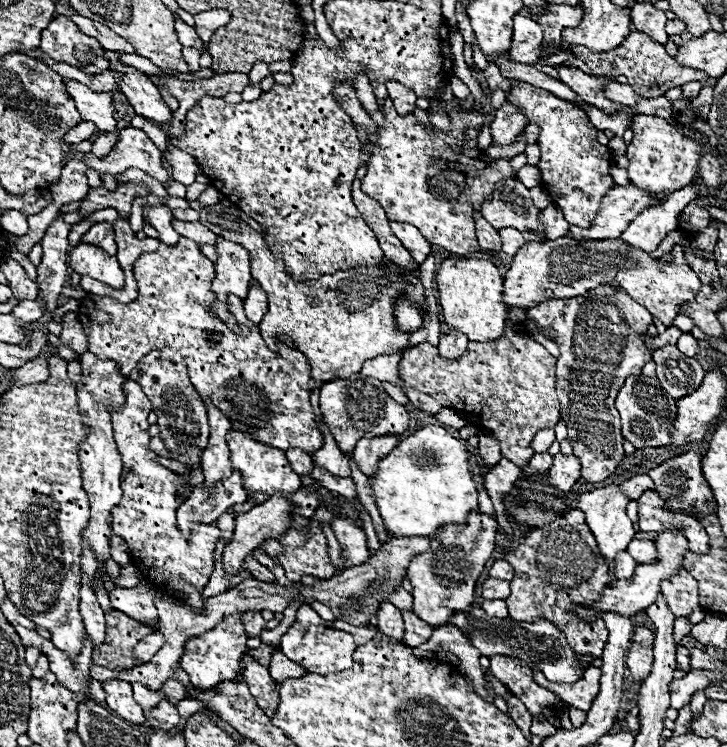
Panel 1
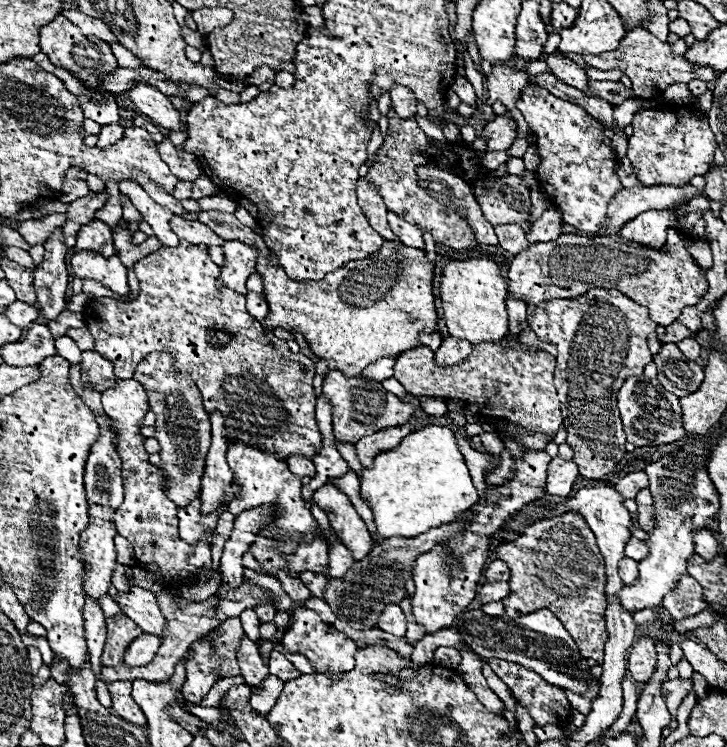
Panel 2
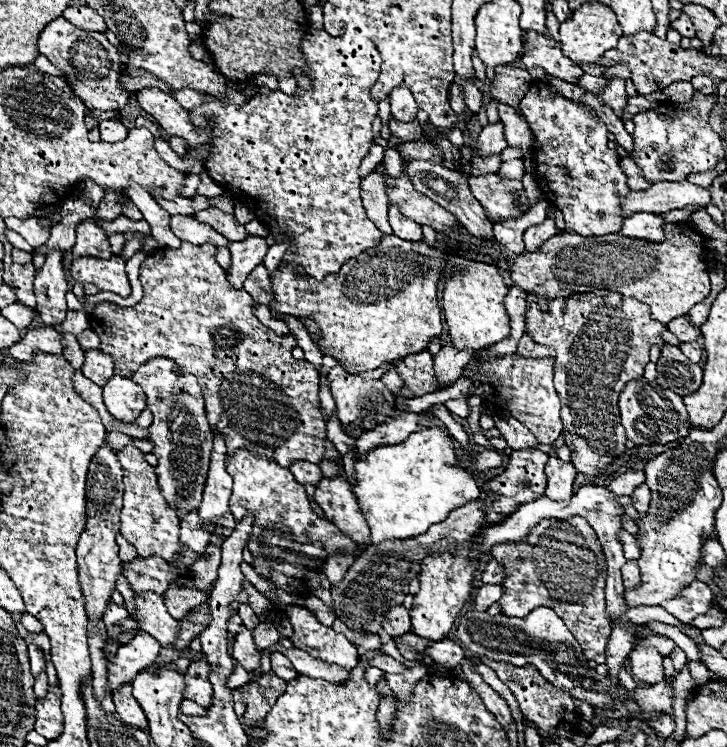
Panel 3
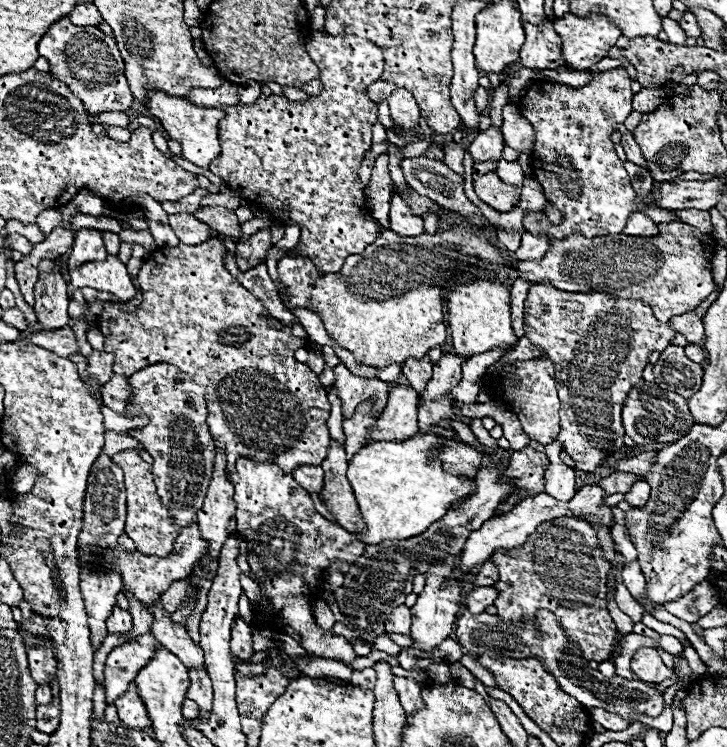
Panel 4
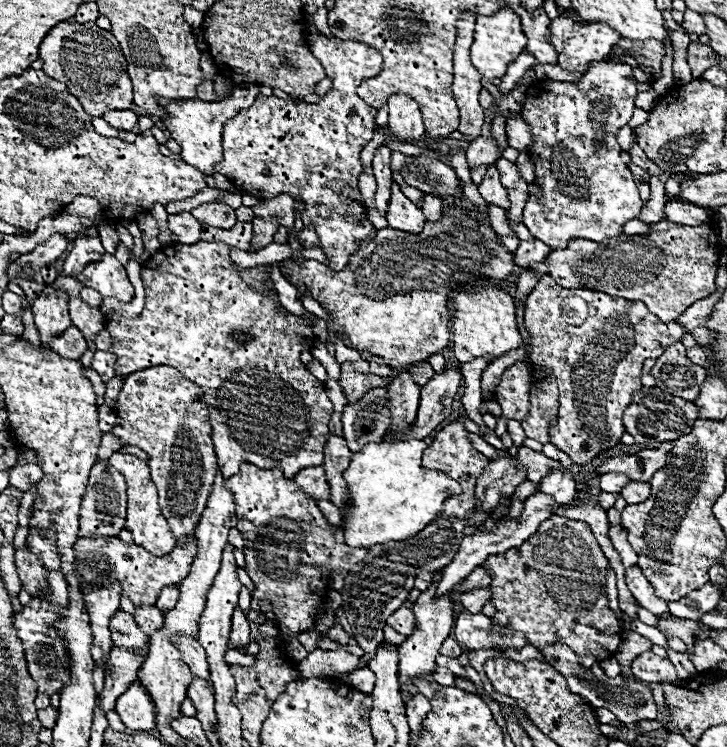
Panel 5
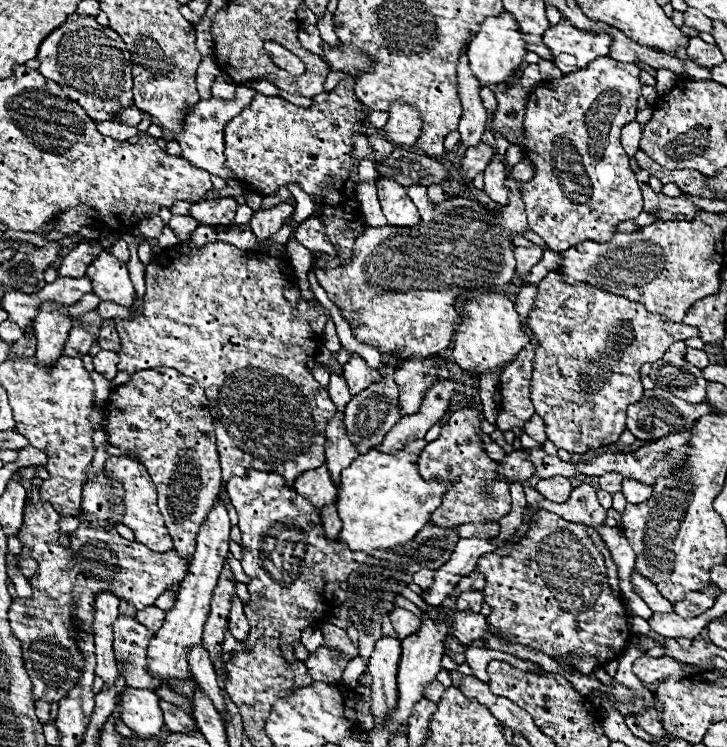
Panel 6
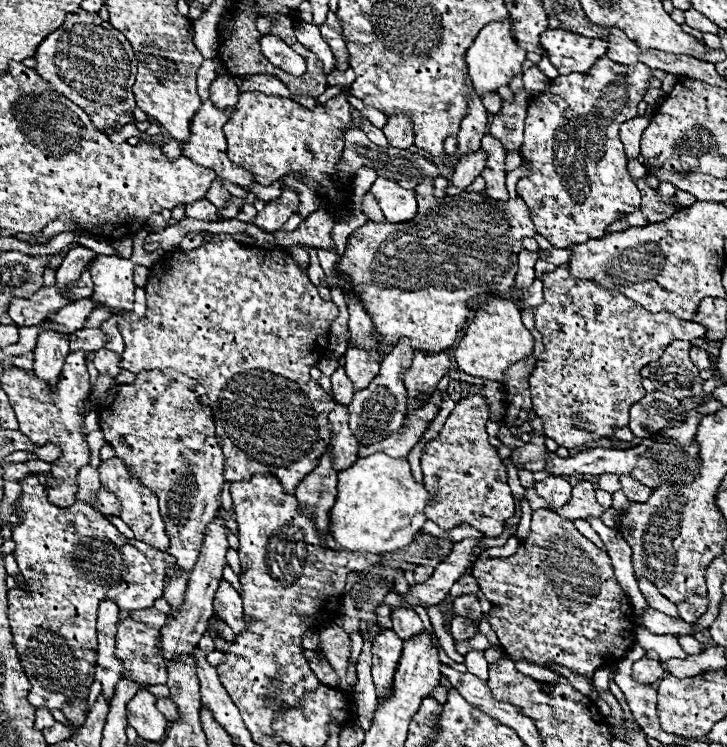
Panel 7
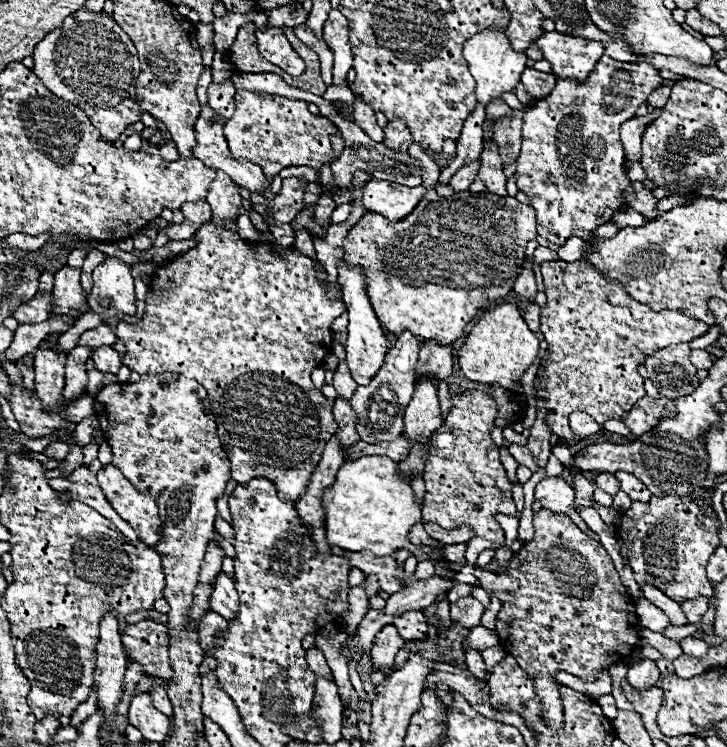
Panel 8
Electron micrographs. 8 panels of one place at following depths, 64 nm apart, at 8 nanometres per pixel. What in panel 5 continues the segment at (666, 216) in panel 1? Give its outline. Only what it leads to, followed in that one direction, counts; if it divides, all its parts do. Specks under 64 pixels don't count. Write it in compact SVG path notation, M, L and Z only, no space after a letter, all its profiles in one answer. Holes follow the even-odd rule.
M634 218L632 222L624 224L624 234L644 234L644 232L650 232L650 224L642 222L640 218Z

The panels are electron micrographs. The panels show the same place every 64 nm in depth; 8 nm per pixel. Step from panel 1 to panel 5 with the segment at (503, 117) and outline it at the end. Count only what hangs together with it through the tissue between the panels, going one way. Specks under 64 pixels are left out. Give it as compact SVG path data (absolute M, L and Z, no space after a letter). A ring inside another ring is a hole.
M478 136L476 140L470 142L470 146L466 150L466 158L468 158L470 168L476 168L480 164L494 164L500 158L498 142L494 138Z

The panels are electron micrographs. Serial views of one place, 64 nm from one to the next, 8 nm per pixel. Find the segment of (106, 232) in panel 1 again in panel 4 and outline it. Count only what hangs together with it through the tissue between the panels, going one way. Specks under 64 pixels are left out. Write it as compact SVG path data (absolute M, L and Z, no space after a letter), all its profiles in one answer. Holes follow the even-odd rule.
M82 228L76 232L76 240L72 246L72 254L68 260L68 270L78 268L86 260L106 260L108 252L102 240L102 234L92 228Z

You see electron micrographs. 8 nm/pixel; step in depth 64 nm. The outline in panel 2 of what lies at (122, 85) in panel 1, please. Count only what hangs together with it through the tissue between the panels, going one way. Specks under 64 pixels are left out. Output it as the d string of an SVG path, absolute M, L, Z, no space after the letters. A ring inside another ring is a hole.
M136 80L134 88L126 90L126 96L136 104L136 108L154 120L154 124L168 128L168 130L180 130L180 114L174 110L174 106L168 102L168 96L164 96L156 86L148 82Z

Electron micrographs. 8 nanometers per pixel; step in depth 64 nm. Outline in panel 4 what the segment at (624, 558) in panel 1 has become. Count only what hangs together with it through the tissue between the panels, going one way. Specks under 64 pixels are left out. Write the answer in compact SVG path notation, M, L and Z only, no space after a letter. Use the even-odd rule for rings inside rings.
M630 562L630 564L624 564L622 568L622 580L626 584L626 588L630 590L630 594L634 598L642 598L642 592L646 588L646 582L644 582L644 576L640 572L640 566L638 562Z

